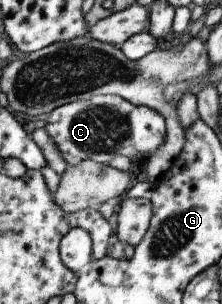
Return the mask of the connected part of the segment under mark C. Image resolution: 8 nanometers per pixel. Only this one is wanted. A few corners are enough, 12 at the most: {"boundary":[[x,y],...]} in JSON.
{"boundary":[[91,96],[47,114],[68,166],[150,155],[166,127],[155,109]]}

